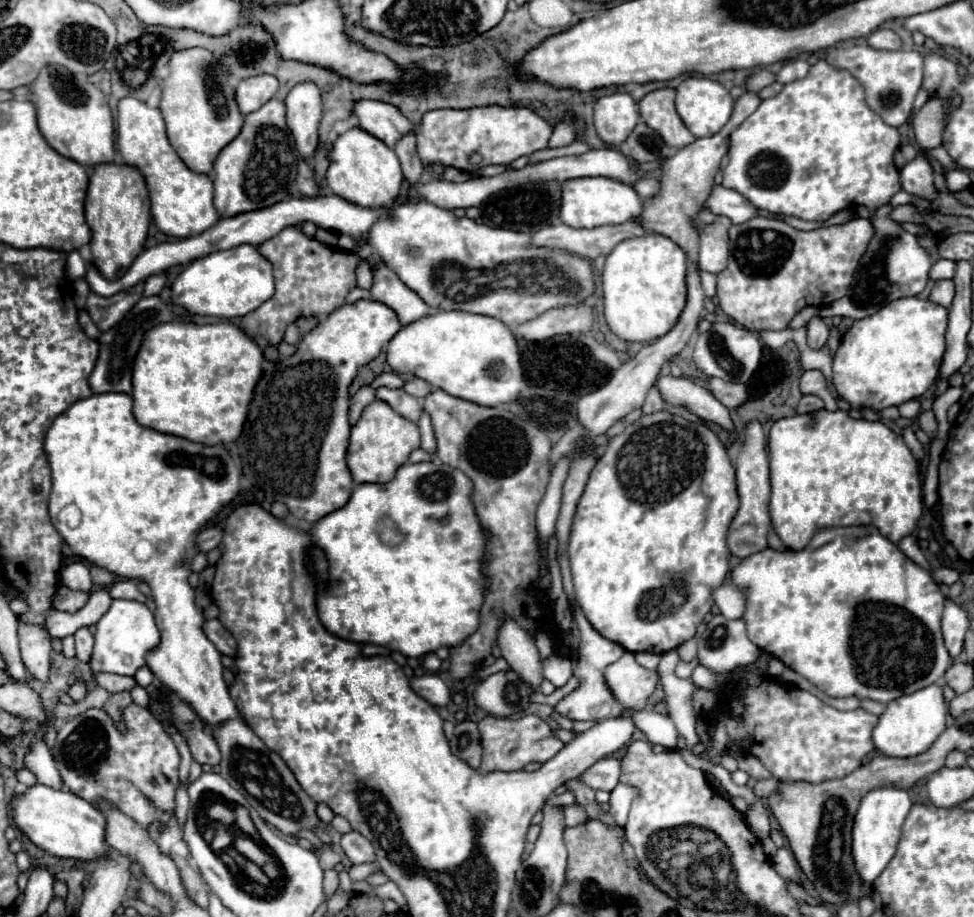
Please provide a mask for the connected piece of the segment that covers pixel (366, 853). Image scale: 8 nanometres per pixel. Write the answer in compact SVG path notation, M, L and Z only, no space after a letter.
M358 831L346 833L340 843L342 843L342 849L344 849L346 857L354 865L360 865L360 863L376 863L374 845L364 835L360 835Z

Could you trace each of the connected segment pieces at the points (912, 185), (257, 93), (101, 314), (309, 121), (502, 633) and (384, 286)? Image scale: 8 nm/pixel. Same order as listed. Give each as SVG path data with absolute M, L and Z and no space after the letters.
M916 157L914 161L900 169L900 183L904 191L922 199L932 201L938 193L932 179L932 167L924 157Z
M258 75L244 79L236 87L236 103L242 115L248 115L250 111L256 111L262 107L262 103L270 101L278 91L278 79L272 75Z
M138 283L112 297L100 297L96 293L90 293L86 301L86 311L90 313L92 321L100 327L100 331L108 331L124 319L124 315L142 299L142 295L144 283Z
M314 83L296 85L286 97L288 129L294 135L298 153L308 159L314 155L314 133L318 133L318 121L322 117L320 89Z
M506 621L498 631L498 647L504 655L504 659L512 665L512 669L522 675L534 689L542 681L540 673L540 653L534 647L534 643L528 641L526 633L514 623Z
M378 259L378 265L372 273L374 273L374 283L372 283L372 289L370 289L372 299L382 301L388 307L392 307L394 311L398 311L402 325L408 325L408 323L412 323L412 321L434 311L426 303L422 303L422 299L418 299L418 295L414 295L414 291L410 291L398 279L394 269L388 267L382 259Z

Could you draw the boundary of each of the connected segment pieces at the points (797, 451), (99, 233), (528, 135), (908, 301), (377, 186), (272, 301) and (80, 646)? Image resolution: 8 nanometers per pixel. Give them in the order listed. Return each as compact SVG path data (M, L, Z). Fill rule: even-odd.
M820 409L816 413L808 413L808 415L794 415L794 417L786 417L780 419L772 425L770 433L768 433L768 457L770 457L770 487L772 487L772 495L770 495L770 517L772 517L772 527L778 533L778 537L782 539L782 543L788 549L802 549L806 547L806 543L810 541L810 537L816 533L816 529L822 527L848 527L848 525L876 525L880 529L882 535L886 535L890 541L898 543L904 535L912 533L916 527L916 521L922 515L922 483L920 483L920 473L918 473L918 461L912 457L910 449L906 447L904 439L900 433L892 431L888 425L880 423L880 421L866 421L866 419L854 419L850 417L846 411L826 411Z
M98 165L86 195L86 223L92 231L92 263L106 279L120 279L144 251L150 225L150 199L142 175L128 165Z
M472 107L472 109L436 109L428 111L418 125L418 157L424 167L440 163L444 167L456 167L462 171L476 171L486 165L508 167L518 157L528 157L538 149L546 149L552 125L536 115L528 107ZM470 153L480 153L482 163L472 167L468 163Z
M918 297L896 299L886 307L882 307L882 311L874 313L870 319L860 319L840 339L840 347L832 363L834 385L838 395L844 397L854 409L868 407L872 411L882 411L892 405L898 407L910 399L920 397L936 383L944 355L946 329L948 329L948 311L928 299L918 299Z
M354 127L334 141L330 161L332 163L326 173L326 185L332 193L366 209L384 209L388 217L394 213L404 177L400 161L390 147L386 147L374 135Z
M286 227L276 237L258 245L260 253L272 263L276 293L262 303L256 311L242 317L246 335L262 335L272 345L278 345L284 337L286 327L298 315L328 315L344 305L346 295L356 287L354 269L360 261L358 255L326 247L316 239L308 239L300 227Z
M82 627L82 629L78 629L78 631L74 633L74 637L76 637L76 657L78 657L80 661L88 663L90 657L92 657L94 635L92 635L86 627Z

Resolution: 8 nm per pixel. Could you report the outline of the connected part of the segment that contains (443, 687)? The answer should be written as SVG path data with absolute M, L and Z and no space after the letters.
M428 673L428 675L422 675L422 677L412 677L410 685L412 685L416 695L420 695L424 701L428 701L434 707L446 707L452 699L450 689L440 675Z

